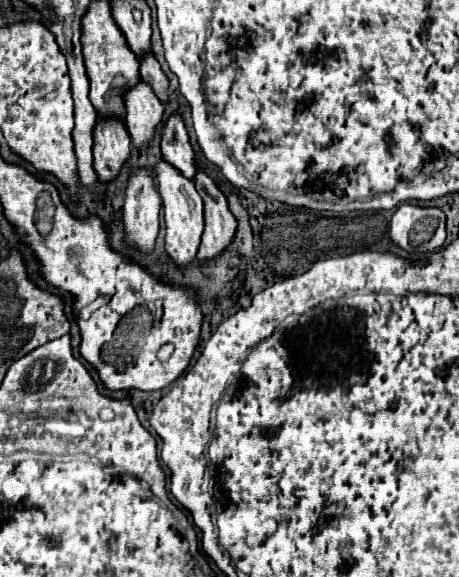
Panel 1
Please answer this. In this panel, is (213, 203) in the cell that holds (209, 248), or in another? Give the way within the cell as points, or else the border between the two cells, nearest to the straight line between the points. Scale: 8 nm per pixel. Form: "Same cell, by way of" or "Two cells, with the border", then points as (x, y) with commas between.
Same cell, by way of (210, 226)

